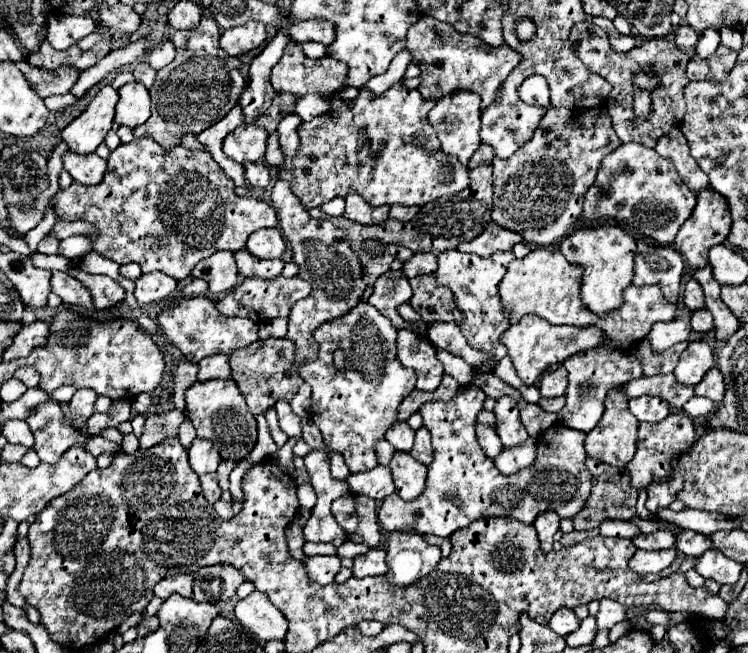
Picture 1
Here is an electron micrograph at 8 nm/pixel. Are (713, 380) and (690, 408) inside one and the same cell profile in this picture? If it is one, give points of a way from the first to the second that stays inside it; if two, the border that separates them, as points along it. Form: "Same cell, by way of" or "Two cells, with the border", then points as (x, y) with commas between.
Two cells, with the border (695, 395), (708, 397), (710, 400), (713, 400), (718, 404)

